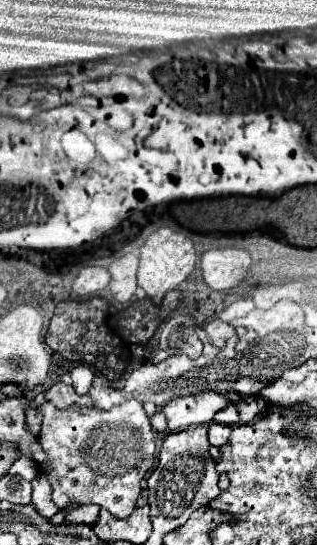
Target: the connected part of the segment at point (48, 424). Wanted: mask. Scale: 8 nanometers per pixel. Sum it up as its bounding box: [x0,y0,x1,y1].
[39,399,155,519]

